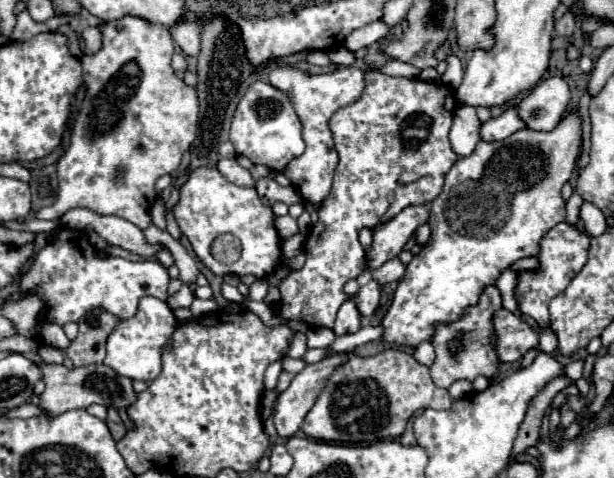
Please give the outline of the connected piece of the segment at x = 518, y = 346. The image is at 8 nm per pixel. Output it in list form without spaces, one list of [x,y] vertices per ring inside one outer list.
[[[500,309],[494,315],[496,347],[500,361],[516,361],[530,349],[538,349],[538,331],[514,313]]]

